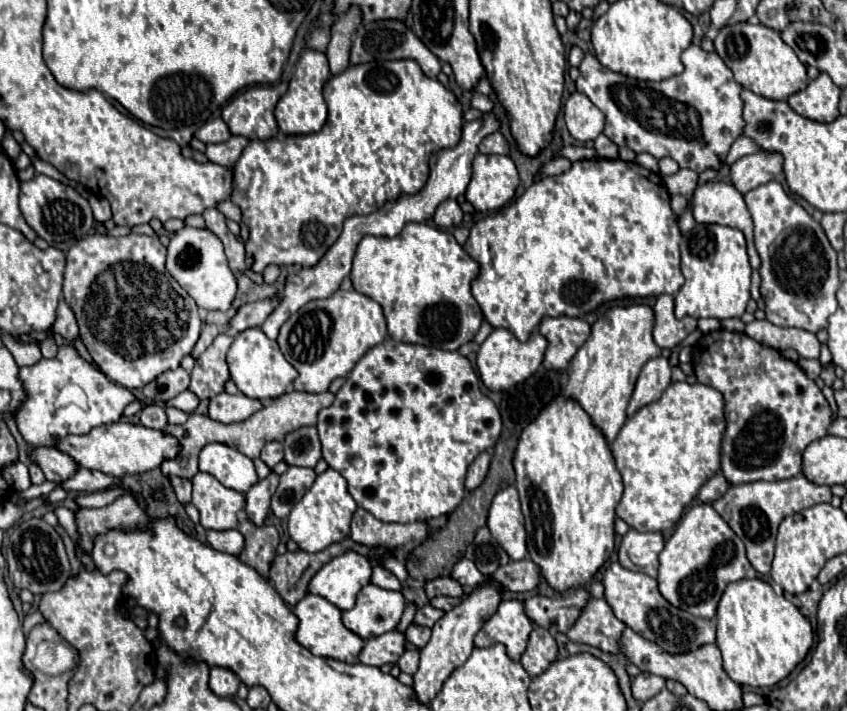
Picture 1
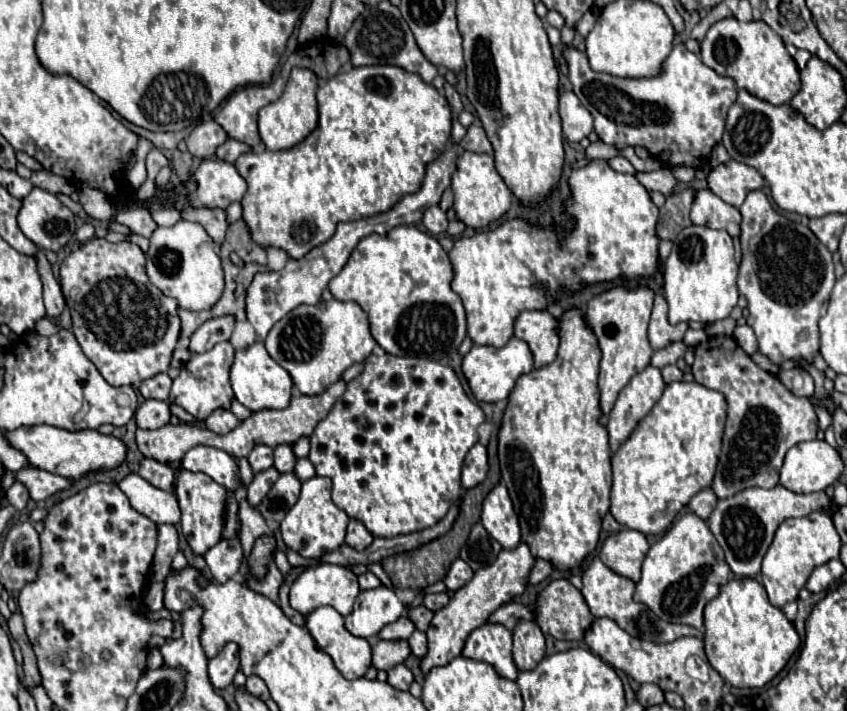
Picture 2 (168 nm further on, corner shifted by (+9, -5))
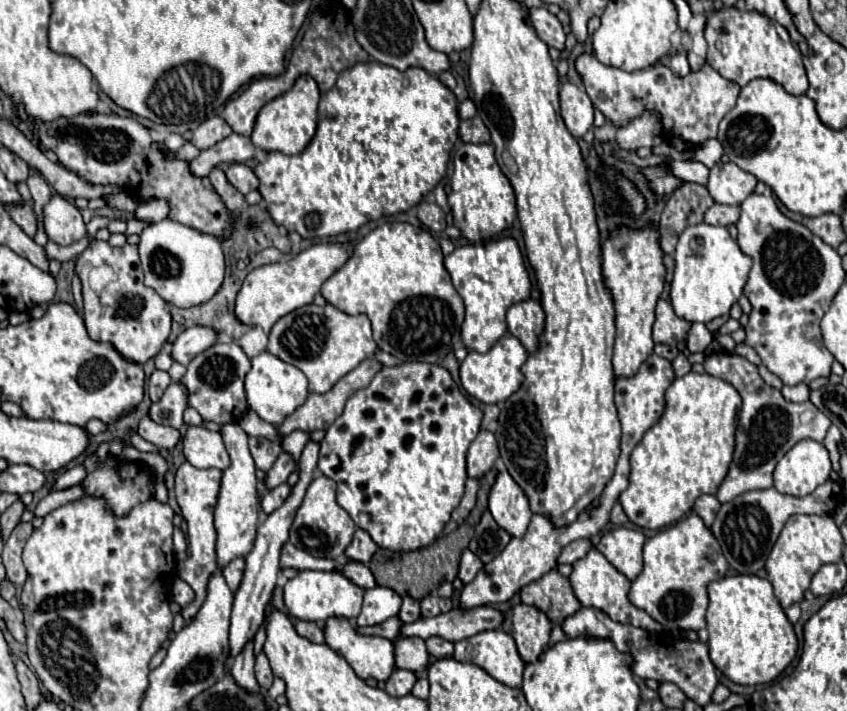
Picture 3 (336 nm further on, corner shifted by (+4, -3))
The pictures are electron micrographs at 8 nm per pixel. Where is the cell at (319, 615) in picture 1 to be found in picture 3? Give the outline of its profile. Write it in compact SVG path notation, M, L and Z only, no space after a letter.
M329 618L325 622L325 642L329 648L333 648L341 658L347 660L347 664L353 668L353 672L361 678L375 678L377 682L385 682L393 670L395 670L395 644L391 640L379 638L379 636L359 636L353 628L353 624L345 618Z

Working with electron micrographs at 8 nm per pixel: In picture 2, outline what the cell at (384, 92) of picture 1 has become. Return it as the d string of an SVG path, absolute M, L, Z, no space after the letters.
M360 66L360 68L350 68L348 72L340 72L332 78L328 78L320 88L318 88L318 126L316 130L306 138L302 140L300 144L288 148L288 150L262 150L262 152L248 152L248 154L242 154L234 166L238 170L238 174L246 180L248 184L248 190L242 198L242 208L244 208L244 222L248 224L250 228L250 234L252 234L252 240L262 246L262 248L280 248L284 252L288 252L290 258L302 258L304 254L308 254L312 248L320 246L322 242L326 242L334 230L336 230L336 224L338 222L348 222L348 220L360 220L360 218L366 218L366 216L374 216L374 214L380 214L380 212L386 212L390 210L402 196L406 194L412 194L416 192L420 186L422 186L422 180L424 180L424 170L428 162L432 162L438 154L444 152L446 148L446 142L450 142L450 128L452 128L452 114L450 114L450 106L446 102L446 98L428 82L424 82L418 74L412 74L412 72L406 72L404 68L400 66Z

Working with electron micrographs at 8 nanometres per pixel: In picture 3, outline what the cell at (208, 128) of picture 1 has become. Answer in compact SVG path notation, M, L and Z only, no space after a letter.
M213 116L199 124L199 128L193 132L191 144L195 144L199 150L205 150L205 148L211 148L213 144L217 144L219 140L227 138L229 134L233 134L231 126L223 118Z

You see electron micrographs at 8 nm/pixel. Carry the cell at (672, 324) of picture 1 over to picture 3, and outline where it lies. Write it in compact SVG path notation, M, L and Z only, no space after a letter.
M667 300L657 302L655 324L653 324L653 340L657 344L677 344L687 338L691 322L677 318L673 306Z

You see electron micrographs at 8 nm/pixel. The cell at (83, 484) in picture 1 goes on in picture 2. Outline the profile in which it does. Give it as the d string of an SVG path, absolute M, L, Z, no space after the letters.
M20 470L16 474L16 480L24 482L30 490L30 498L34 500L46 500L50 496L54 496L56 492L60 490L66 490L72 486L72 482L60 474L52 474L52 472L46 472L46 470Z

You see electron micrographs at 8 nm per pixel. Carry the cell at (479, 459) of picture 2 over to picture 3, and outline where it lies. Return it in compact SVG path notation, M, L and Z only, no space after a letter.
M481 430L467 450L467 474L471 478L481 478L485 472L493 468L497 456L499 450L493 432Z

